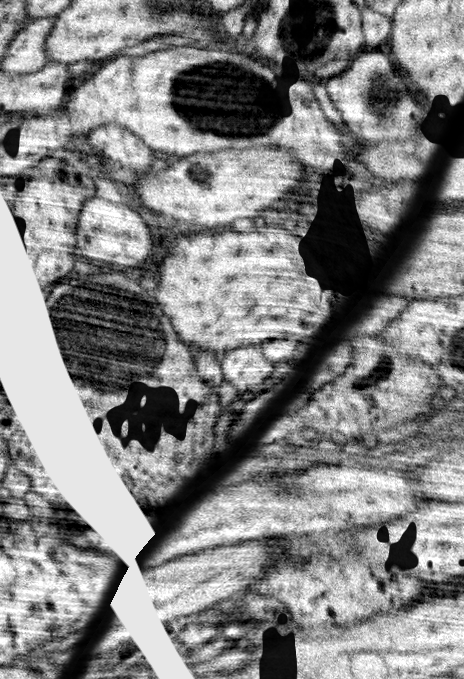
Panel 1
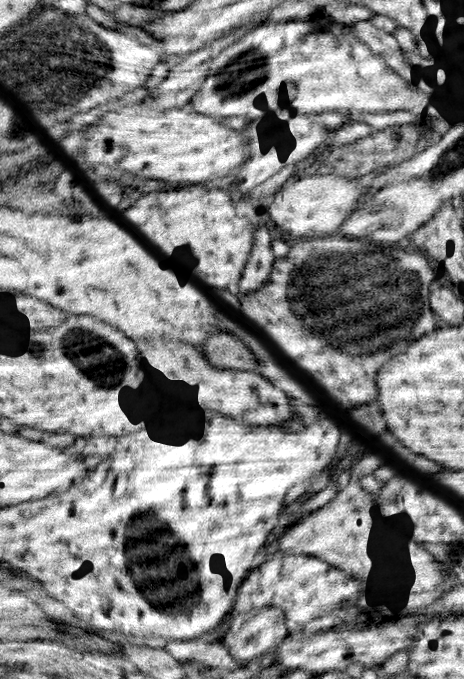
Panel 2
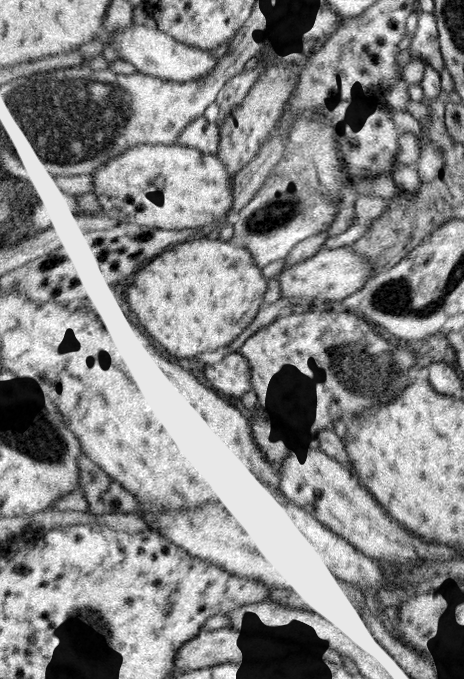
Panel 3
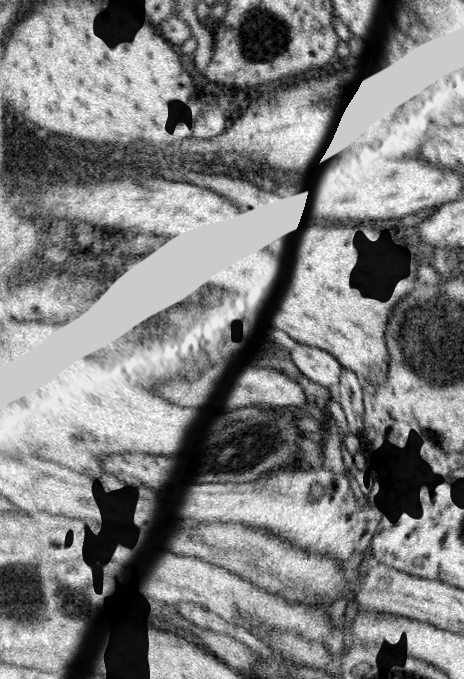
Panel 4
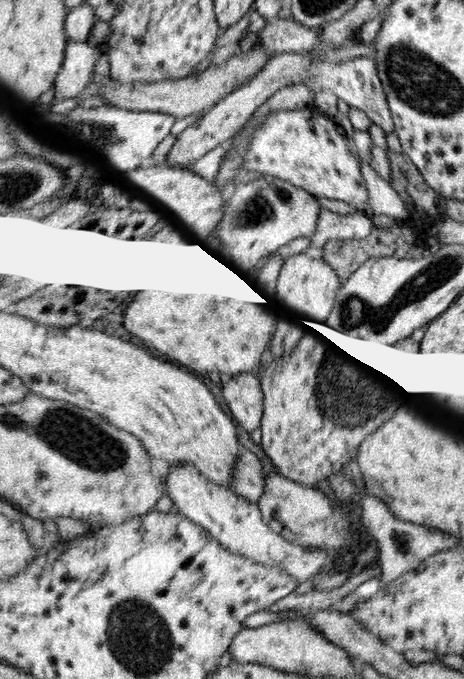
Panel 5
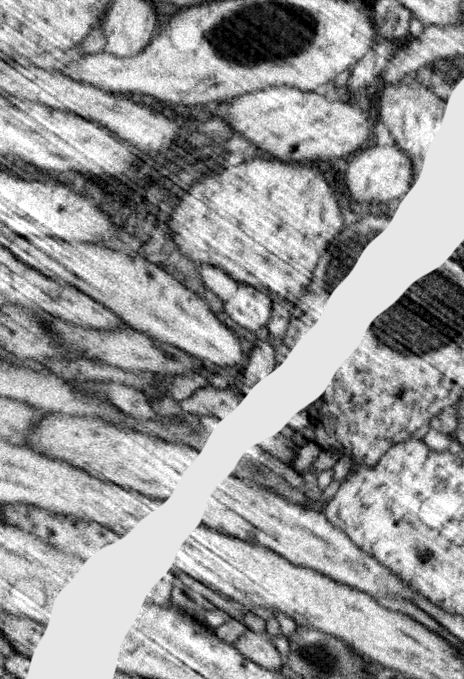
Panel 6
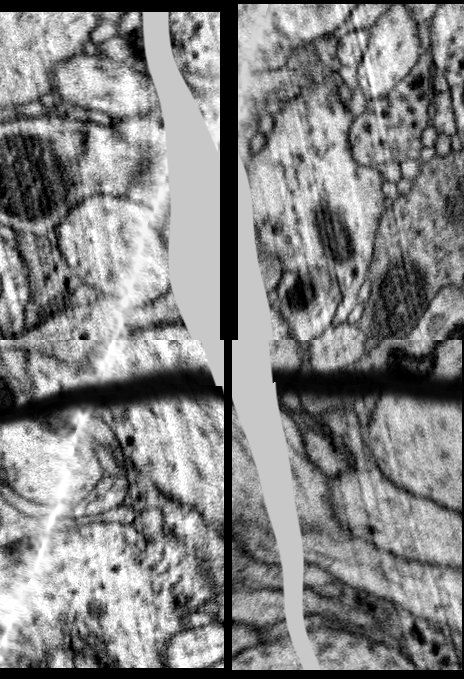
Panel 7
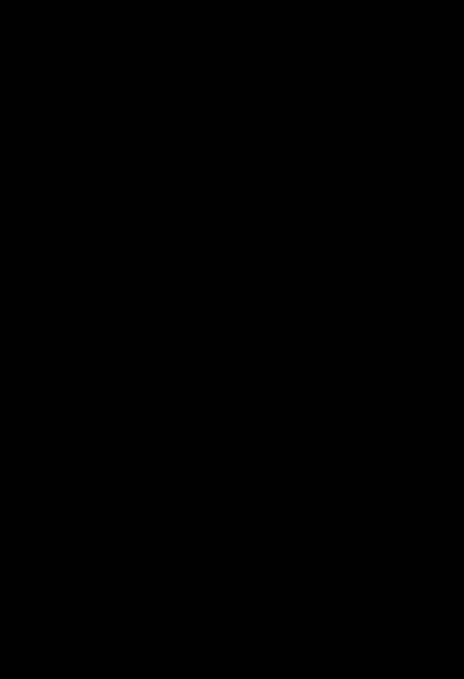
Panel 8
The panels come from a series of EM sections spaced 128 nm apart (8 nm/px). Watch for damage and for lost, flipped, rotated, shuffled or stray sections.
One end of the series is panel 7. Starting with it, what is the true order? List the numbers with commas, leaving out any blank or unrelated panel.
7, 3, 5, 2, 1, 6, 4

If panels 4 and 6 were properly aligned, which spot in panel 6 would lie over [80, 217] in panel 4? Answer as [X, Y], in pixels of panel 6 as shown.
[9, 140]

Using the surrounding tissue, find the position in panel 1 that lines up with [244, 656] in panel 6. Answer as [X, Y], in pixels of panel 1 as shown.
[197, 667]

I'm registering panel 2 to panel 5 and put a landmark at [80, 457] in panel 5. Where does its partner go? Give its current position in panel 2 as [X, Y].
[92, 374]

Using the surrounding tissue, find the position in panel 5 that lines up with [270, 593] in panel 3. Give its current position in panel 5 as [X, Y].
[287, 596]

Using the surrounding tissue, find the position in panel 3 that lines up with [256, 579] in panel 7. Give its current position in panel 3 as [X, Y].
[230, 594]

